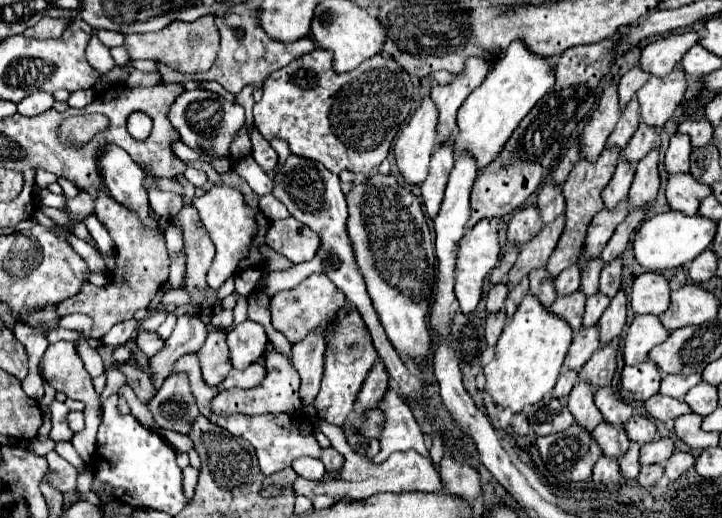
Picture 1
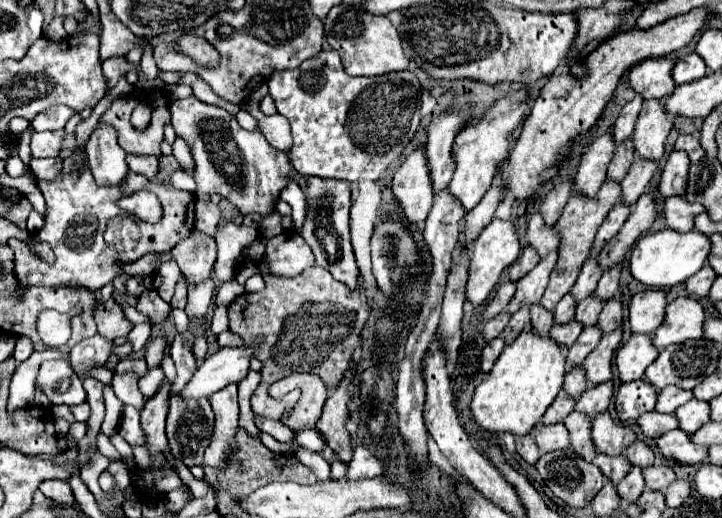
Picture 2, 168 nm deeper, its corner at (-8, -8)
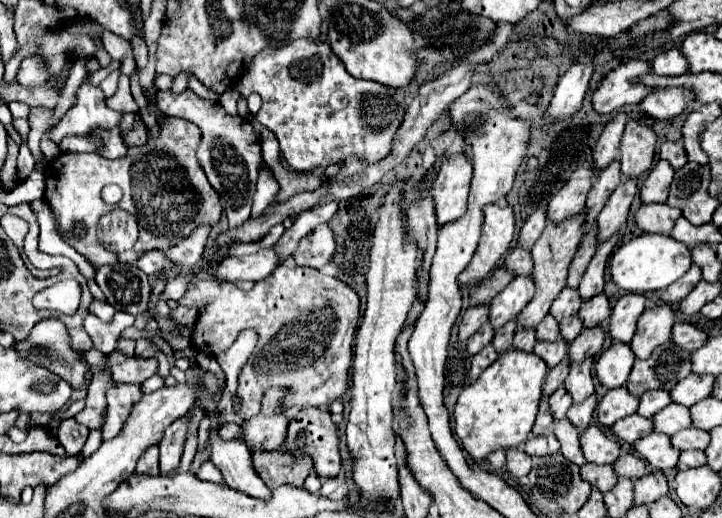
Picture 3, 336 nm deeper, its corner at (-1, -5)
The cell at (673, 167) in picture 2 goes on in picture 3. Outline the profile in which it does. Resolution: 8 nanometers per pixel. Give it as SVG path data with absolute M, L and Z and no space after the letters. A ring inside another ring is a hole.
M660 159L656 163L656 167L650 171L650 175L646 177L642 189L640 189L640 197L642 203L660 203L668 199L668 191L670 191L670 183L674 179L674 167Z

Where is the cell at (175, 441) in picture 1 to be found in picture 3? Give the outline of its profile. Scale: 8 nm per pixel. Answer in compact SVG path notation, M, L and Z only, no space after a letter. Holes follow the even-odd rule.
M218 409L210 413L210 421L212 421L210 435L208 435L210 461L222 471L224 483L252 497L270 497L270 489L264 485L264 481L256 475L252 467L252 459L246 443L242 439L226 441L218 435L218 429L222 425Z

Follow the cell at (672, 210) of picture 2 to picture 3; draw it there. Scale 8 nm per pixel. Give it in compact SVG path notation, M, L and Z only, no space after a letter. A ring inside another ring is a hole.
M648 203L636 211L636 223L646 233L670 235L680 215L680 209L674 209L668 203Z

